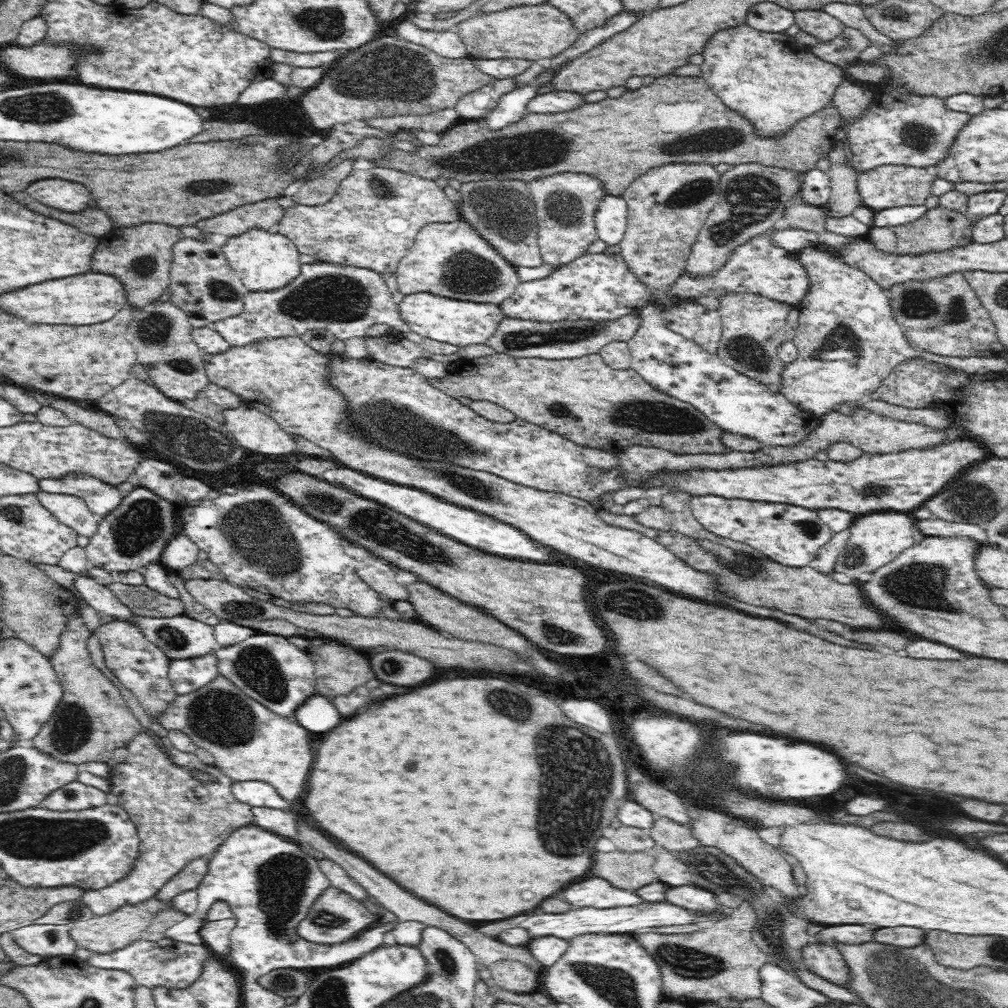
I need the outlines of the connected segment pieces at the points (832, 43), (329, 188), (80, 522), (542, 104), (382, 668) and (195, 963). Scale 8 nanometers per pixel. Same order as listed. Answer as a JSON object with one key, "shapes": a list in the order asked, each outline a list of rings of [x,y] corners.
{"shapes":[[[[845,26],[838,36],[828,42],[818,42],[811,49],[818,58],[845,69],[852,60],[860,58],[860,54],[871,44],[871,40],[860,30]]],[[[340,162],[319,177],[304,182],[301,191],[292,196],[292,201],[306,206],[325,204],[336,195],[340,182],[355,170],[354,162]]],[[[43,488],[35,495],[58,521],[72,527],[78,535],[90,538],[97,531],[98,516],[78,496],[46,492]]],[[[552,91],[534,96],[526,110],[530,113],[548,114],[559,113],[568,110],[576,110],[582,104],[586,104],[585,94],[572,91]]],[[[386,650],[368,657],[375,678],[386,684],[412,686],[432,678],[436,672],[436,668],[427,658],[420,658],[408,652]]],[[[168,937],[159,941],[149,941],[141,938],[120,950],[108,953],[92,953],[87,962],[103,969],[120,969],[130,973],[136,984],[148,988],[166,986],[168,988],[184,989],[190,986],[202,972],[202,963],[208,957],[218,957],[204,944],[191,945],[178,942]]]]}

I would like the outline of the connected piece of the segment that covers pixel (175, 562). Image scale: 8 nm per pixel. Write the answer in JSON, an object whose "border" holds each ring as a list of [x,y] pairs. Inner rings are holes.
{"border":[[[178,534],[168,541],[158,563],[161,566],[180,571],[198,559],[200,549],[196,543],[188,540],[188,537]]]}

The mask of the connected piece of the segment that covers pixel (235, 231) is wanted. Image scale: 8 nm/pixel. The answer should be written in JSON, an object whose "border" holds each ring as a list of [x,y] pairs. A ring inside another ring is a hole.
{"border":[[[266,199],[254,204],[243,205],[212,218],[201,219],[195,227],[212,234],[224,234],[228,237],[244,234],[250,228],[268,230],[272,224],[278,224],[285,209],[276,199]]]}

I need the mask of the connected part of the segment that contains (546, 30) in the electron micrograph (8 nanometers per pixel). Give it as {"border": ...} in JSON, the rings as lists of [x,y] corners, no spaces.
{"border":[[[548,2],[536,6],[526,4],[524,6],[508,7],[488,14],[479,11],[475,16],[459,22],[452,30],[460,35],[466,45],[469,57],[474,59],[520,58],[536,61],[542,60],[542,58],[552,58],[572,46],[580,36],[571,18],[568,18],[567,14]]]}

